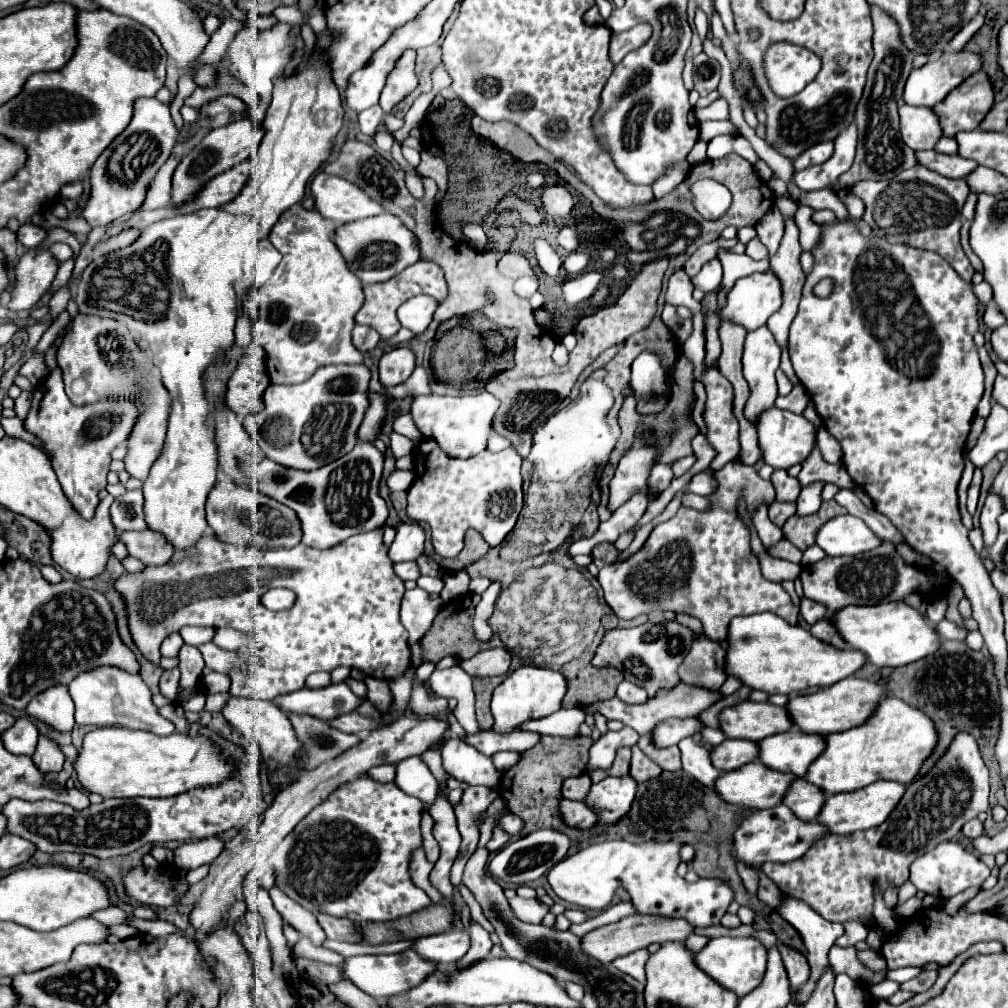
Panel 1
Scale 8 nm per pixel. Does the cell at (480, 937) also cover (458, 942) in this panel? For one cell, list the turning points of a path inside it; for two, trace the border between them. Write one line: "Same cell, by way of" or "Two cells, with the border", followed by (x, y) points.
Two cells, with the border (450, 968), (453, 964), (460, 961), (471, 947), (470, 936), (465, 930)

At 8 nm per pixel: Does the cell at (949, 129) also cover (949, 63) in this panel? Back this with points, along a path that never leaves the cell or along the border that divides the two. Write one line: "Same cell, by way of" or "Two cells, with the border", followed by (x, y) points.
Two cells, with the border (932, 108), (942, 101), (946, 95), (949, 95), (952, 89), (959, 87), (960, 83), (963, 83), (970, 75), (981, 70)

